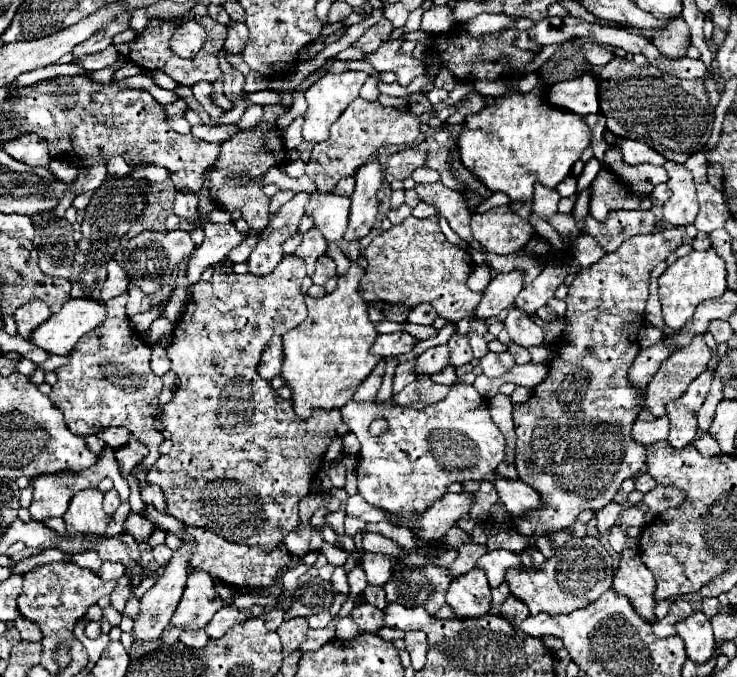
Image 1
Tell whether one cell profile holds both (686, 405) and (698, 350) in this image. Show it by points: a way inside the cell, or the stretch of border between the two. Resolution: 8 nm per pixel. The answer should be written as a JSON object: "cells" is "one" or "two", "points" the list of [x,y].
{"cells":"two","points":[[666,415],[667,404],[671,400],[679,399],[693,383],[693,380],[696,380],[703,372],[709,369]]}

